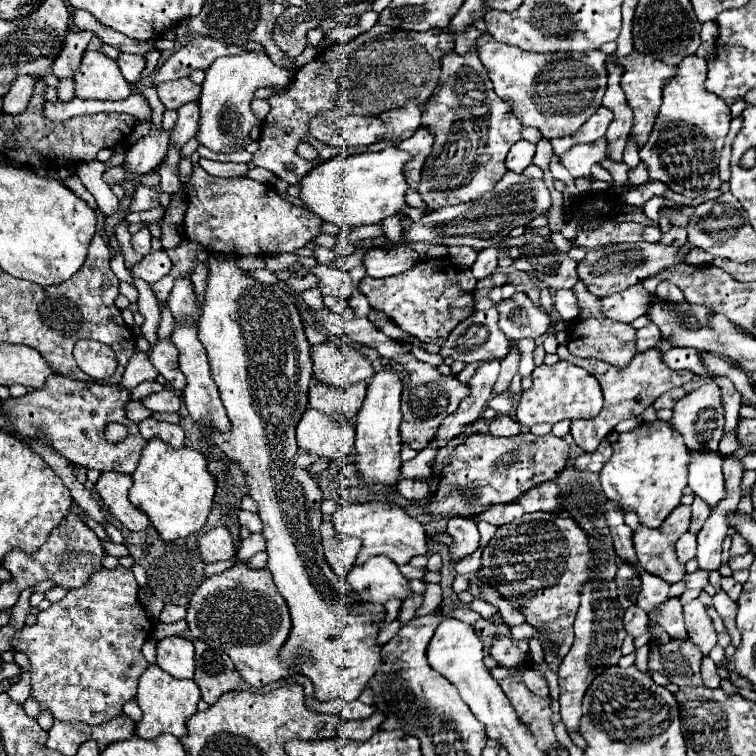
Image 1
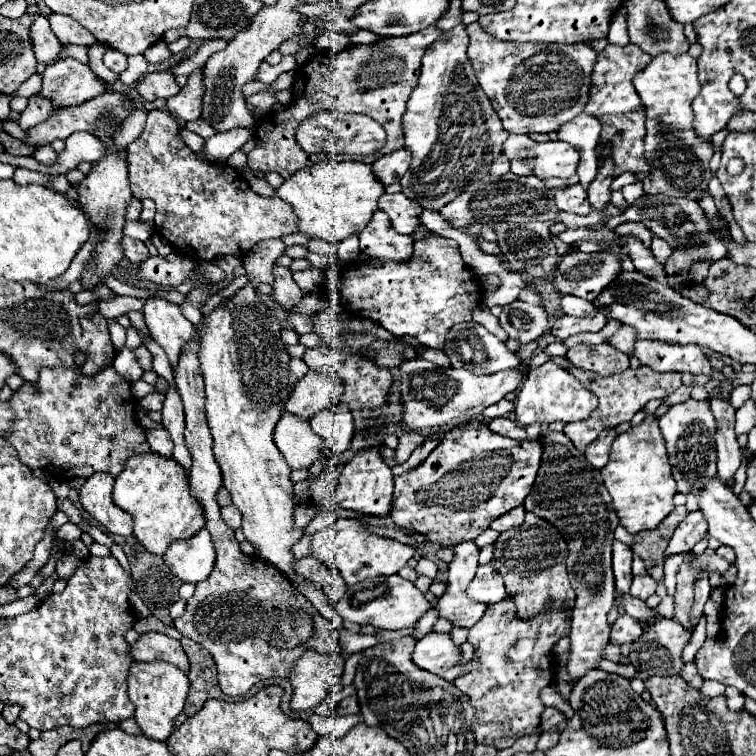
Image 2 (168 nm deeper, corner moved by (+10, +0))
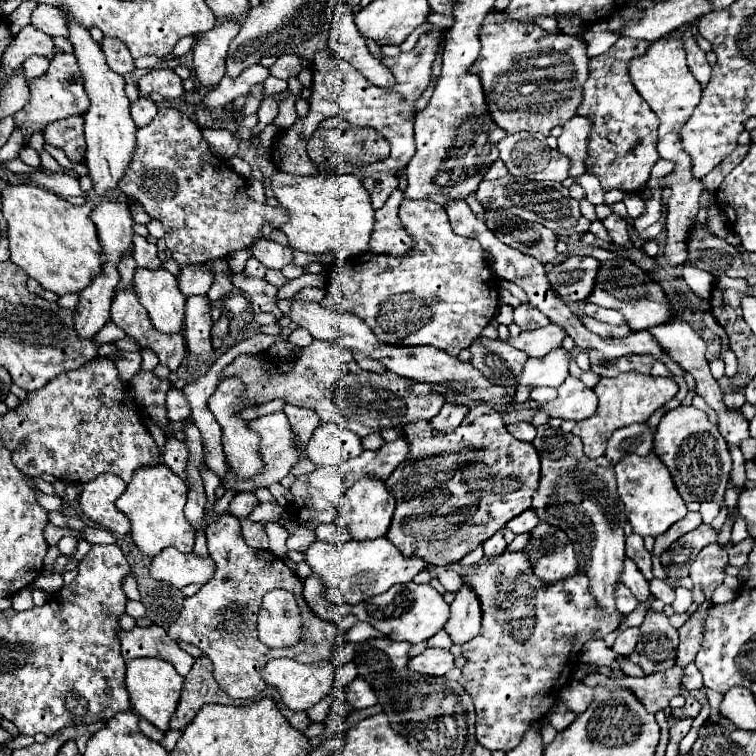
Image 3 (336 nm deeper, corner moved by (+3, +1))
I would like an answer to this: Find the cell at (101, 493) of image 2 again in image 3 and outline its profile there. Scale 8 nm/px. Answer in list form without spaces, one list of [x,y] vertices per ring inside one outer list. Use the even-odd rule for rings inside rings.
[[[103,473],[97,479],[85,483],[79,495],[81,513],[111,533],[127,535],[131,531],[129,519],[115,507],[115,501],[125,491],[125,487],[127,483],[111,473]]]

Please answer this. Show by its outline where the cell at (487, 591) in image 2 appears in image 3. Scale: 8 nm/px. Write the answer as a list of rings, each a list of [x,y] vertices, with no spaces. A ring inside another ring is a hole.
[[[497,531],[495,535],[491,535],[485,543],[483,543],[483,549],[485,549],[485,557],[487,559],[495,559],[495,555],[501,555],[505,551],[507,543],[503,539],[503,531]]]

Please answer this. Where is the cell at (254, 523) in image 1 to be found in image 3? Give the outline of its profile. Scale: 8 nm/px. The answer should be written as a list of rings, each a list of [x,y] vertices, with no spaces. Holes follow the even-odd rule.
[[[241,491],[237,493],[231,503],[229,503],[229,513],[235,517],[249,517],[249,513],[257,507],[257,497],[249,491]]]

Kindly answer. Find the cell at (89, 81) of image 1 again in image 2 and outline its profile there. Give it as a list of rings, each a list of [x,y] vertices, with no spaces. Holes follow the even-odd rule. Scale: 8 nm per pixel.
[[[60,58],[48,64],[42,78],[40,94],[60,108],[78,106],[106,92],[104,82],[92,72],[92,68],[74,58]]]

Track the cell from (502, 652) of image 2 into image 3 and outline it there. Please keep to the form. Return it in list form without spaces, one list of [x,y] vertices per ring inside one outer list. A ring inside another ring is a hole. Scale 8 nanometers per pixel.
[[[505,551],[493,561],[483,561],[477,567],[471,567],[463,577],[463,585],[475,591],[481,603],[481,633],[461,647],[463,657],[467,659],[459,683],[471,695],[475,713],[477,713],[477,741],[495,751],[509,751],[519,745],[527,727],[545,717],[551,705],[557,701],[561,687],[573,677],[575,663],[579,661],[579,651],[587,639],[603,639],[607,633],[619,627],[621,613],[603,613],[589,591],[589,579],[585,573],[575,573],[555,583],[545,583],[533,573],[531,557],[525,551]]]

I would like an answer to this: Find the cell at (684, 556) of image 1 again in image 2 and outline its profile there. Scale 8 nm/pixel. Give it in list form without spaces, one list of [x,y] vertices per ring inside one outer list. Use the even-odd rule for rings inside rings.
[[[670,554],[670,556],[664,560],[664,584],[666,584],[670,596],[674,596],[676,572],[680,570],[682,562],[684,562],[684,554]]]

